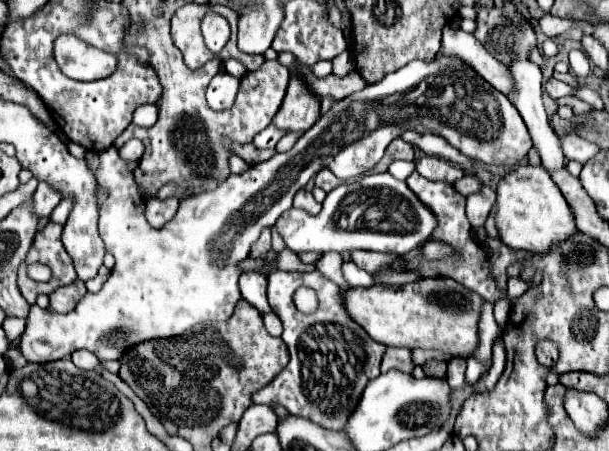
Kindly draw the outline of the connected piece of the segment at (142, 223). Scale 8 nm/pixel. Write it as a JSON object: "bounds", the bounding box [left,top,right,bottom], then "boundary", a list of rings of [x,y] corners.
{"bounds":[19,53,531,363],"boundary":[[[439,53],[433,61],[411,61],[399,71],[383,77],[383,81],[367,85],[363,91],[337,101],[331,111],[321,117],[309,131],[305,131],[305,135],[287,153],[275,153],[269,161],[257,163],[241,175],[231,175],[215,191],[183,199],[177,215],[161,229],[153,229],[147,223],[145,200],[137,189],[133,171],[127,169],[125,161],[119,159],[117,149],[109,147],[107,151],[101,151],[97,181],[103,185],[103,189],[107,189],[107,199],[99,211],[99,235],[105,243],[105,249],[115,257],[115,267],[111,269],[111,275],[103,283],[101,291],[87,293],[69,313],[49,313],[39,305],[31,305],[27,329],[19,347],[21,353],[31,363],[49,363],[69,357],[77,349],[87,349],[99,361],[115,361],[121,359],[127,349],[143,341],[177,337],[197,323],[227,321],[233,315],[237,301],[241,299],[237,281],[243,271],[239,269],[239,263],[249,255],[251,245],[259,239],[261,231],[265,227],[273,227],[275,221],[287,209],[291,209],[295,193],[325,167],[343,181],[359,179],[363,173],[373,169],[375,163],[379,163],[385,147],[393,139],[401,137],[401,133],[407,129],[441,135],[463,155],[489,165],[513,167],[523,157],[527,157],[531,149],[527,127],[509,99],[495,91],[461,59]]]}

